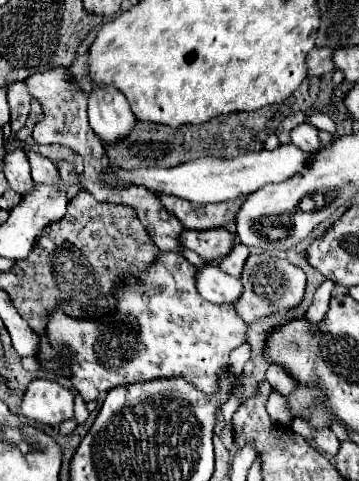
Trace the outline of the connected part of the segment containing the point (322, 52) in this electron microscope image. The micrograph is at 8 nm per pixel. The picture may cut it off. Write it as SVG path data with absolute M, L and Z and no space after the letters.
M314 47L314 49L308 53L306 67L308 67L308 77L320 77L320 75L324 75L324 73L334 71L332 49L318 49L318 47Z

